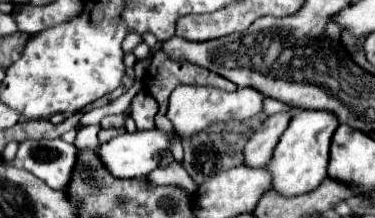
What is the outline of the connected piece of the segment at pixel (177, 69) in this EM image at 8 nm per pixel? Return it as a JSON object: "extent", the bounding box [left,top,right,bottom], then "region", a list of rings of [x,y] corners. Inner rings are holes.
{"extent":[143,50,237,132],"region":[[[163,50],[153,52],[153,62],[143,78],[145,90],[158,101],[159,110],[155,116],[155,126],[164,132],[174,132],[173,125],[166,117],[169,94],[179,84],[199,84],[199,86],[215,86],[223,88],[227,92],[237,90],[237,86],[223,76],[205,70],[197,64],[191,64],[187,60],[173,60]]]}

